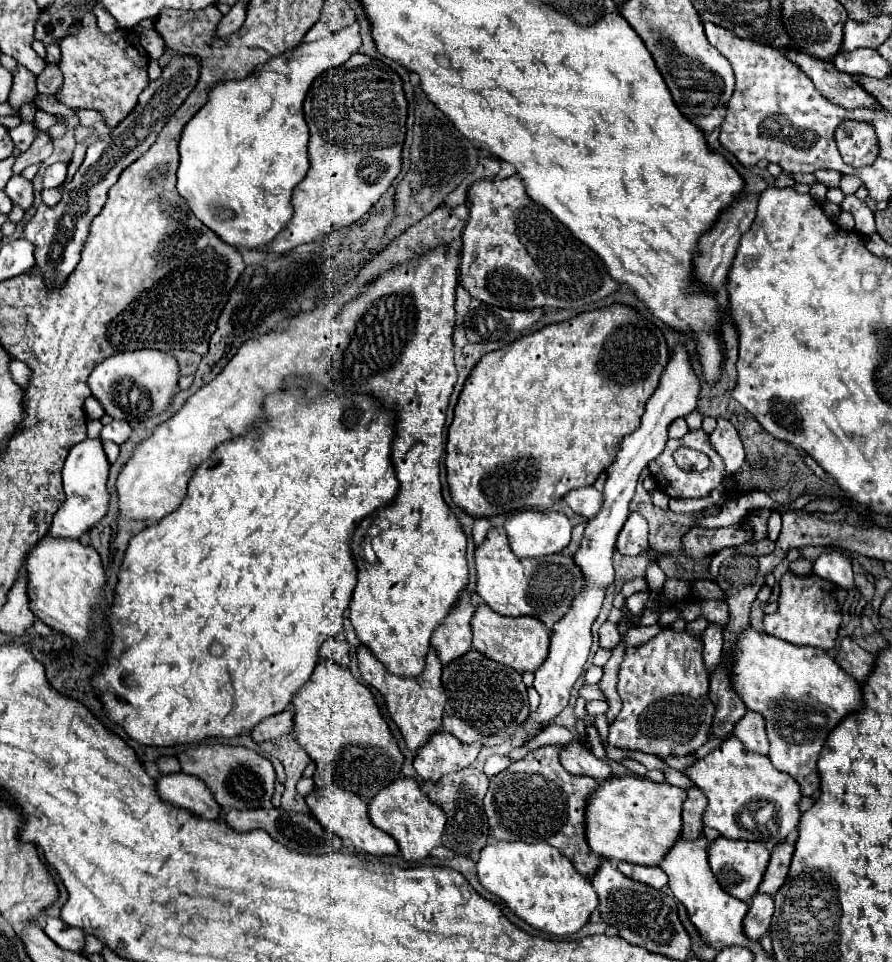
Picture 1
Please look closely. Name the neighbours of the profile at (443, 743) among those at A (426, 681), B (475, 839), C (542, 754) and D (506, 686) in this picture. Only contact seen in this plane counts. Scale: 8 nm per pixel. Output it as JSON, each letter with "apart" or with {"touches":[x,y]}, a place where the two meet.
{"A":{"touches":[428,740]},"B":{"touches":[452,772]},"C":"apart","D":{"touches":[461,741]}}

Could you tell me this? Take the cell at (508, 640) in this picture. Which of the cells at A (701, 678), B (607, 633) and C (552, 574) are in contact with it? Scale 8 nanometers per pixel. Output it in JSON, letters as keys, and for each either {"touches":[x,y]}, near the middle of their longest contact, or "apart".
{"A":"apart","B":"apart","C":{"touches":[516,616]}}

